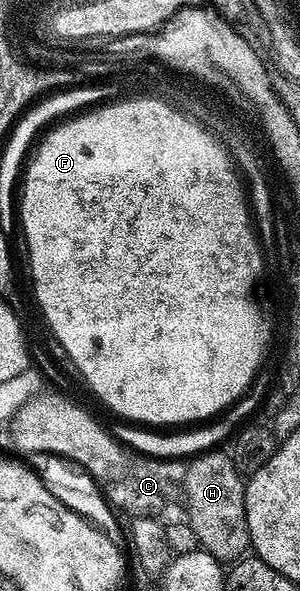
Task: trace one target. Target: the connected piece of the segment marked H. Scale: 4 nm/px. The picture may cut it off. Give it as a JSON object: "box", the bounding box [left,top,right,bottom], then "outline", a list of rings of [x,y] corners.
{"box":[188,450,251,562],"outline":[[[210,450],[194,457],[196,463],[190,468],[188,481],[190,511],[198,545],[216,560],[236,562],[251,548],[245,521],[246,481],[233,464],[232,455],[221,451],[225,450]]]}

